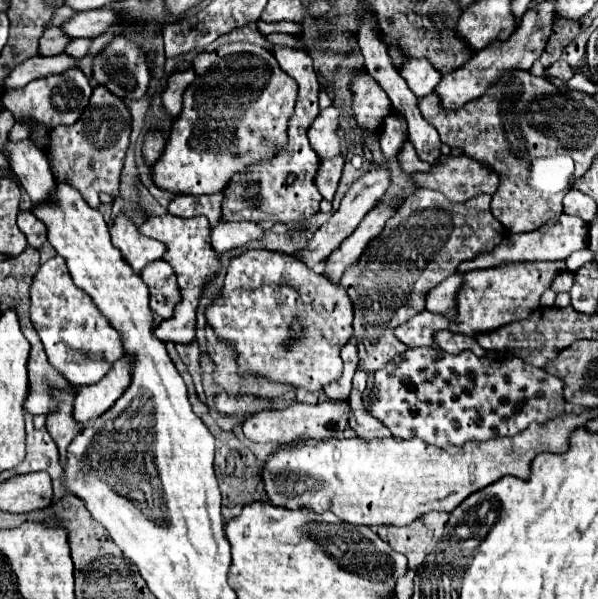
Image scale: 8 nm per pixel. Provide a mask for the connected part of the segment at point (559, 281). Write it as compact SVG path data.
M560 272L555 275L551 284L551 289L555 293L561 293L561 291L570 291L575 278L575 272Z

